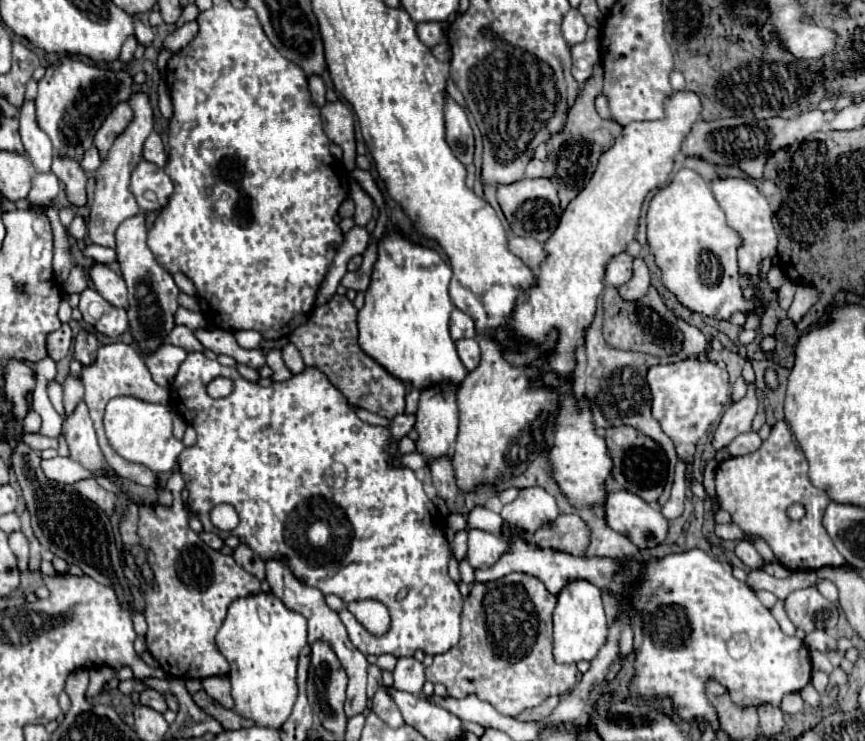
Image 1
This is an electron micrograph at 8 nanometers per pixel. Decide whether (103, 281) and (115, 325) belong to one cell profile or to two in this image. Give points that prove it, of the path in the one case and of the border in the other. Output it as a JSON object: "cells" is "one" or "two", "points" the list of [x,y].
{"cells":"two","points":[[90,285],[108,303],[116,307],[126,308]]}

